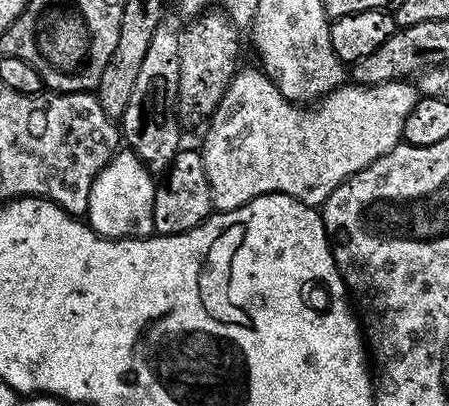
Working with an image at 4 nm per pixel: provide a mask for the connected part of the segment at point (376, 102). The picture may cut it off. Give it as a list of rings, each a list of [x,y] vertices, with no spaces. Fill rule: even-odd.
[[[239,70],[234,78],[231,79],[230,84],[226,87],[224,97],[218,102],[218,108],[216,108],[208,120],[211,127],[206,131],[206,140],[200,144],[202,160],[204,161],[204,173],[208,173],[208,185],[212,189],[212,201],[214,202],[215,212],[231,211],[237,207],[242,207],[248,201],[252,201],[261,195],[287,195],[296,201],[306,203],[312,208],[321,208],[322,204],[326,202],[327,197],[348,177],[360,173],[360,169],[372,165],[372,161],[384,157],[384,153],[388,153],[393,147],[403,142],[402,130],[404,129],[404,121],[408,117],[408,113],[412,113],[412,109],[420,97],[415,84],[410,81],[381,83],[380,85],[372,85],[371,87],[343,85],[334,91],[330,91],[327,95],[323,95],[313,105],[302,106],[291,103],[289,99],[284,98],[280,93],[280,89],[276,89],[276,85],[266,76],[265,70],[257,70]]]

